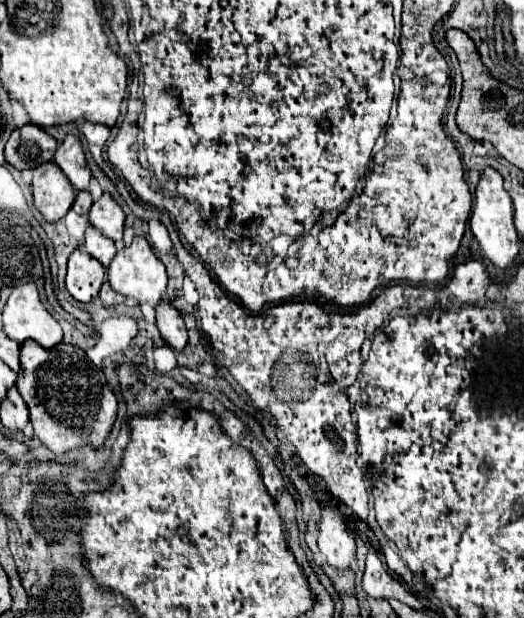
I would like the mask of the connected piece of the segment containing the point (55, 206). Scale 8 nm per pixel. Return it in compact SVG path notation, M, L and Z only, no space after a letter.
M55 161L43 163L33 175L33 199L35 207L47 221L59 221L75 201L75 189Z

